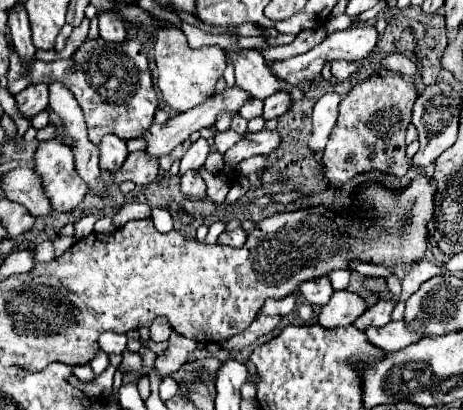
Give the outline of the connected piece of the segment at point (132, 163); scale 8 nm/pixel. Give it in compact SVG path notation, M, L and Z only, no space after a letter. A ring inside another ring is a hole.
M134 151L126 157L126 163L118 173L112 175L116 183L134 181L136 185L146 185L158 179L158 159L150 157L146 151Z

